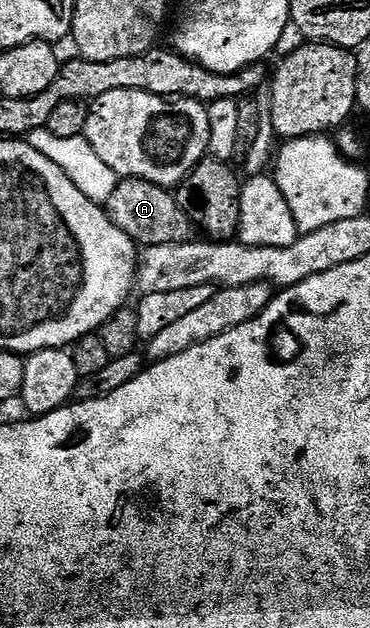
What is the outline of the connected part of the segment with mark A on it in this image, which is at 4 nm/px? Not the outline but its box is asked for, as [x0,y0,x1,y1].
[106,177,194,247]

